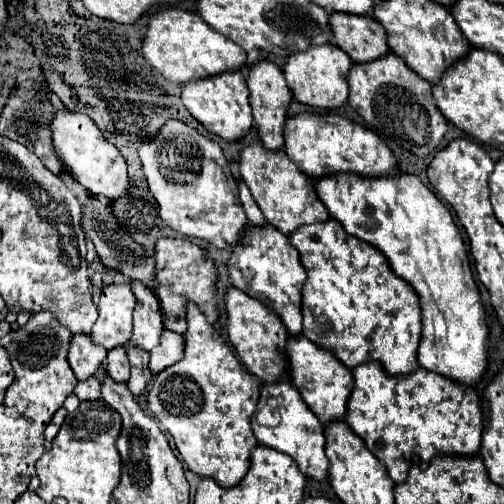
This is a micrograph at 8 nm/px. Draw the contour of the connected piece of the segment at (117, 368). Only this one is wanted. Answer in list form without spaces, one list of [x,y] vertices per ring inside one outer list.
[[[125,347],[107,351],[107,371],[115,381],[127,381],[129,379],[129,361]]]

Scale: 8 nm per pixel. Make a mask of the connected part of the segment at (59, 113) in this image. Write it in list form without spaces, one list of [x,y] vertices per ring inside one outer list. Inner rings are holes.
[[[65,105],[61,109],[55,109],[53,121],[51,121],[51,137],[53,137],[55,153],[63,161],[67,171],[95,197],[117,199],[131,187],[131,181],[127,175],[127,163],[123,155],[115,145],[111,145],[103,137],[103,133],[97,129],[97,125],[89,115],[73,113]]]

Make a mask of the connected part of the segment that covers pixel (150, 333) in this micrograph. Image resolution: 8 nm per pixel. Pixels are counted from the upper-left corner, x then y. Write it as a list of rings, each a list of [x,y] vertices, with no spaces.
[[[131,279],[129,285],[137,297],[137,307],[133,311],[133,337],[131,343],[151,351],[159,343],[159,335],[163,331],[161,323],[161,307],[155,291],[145,283]]]

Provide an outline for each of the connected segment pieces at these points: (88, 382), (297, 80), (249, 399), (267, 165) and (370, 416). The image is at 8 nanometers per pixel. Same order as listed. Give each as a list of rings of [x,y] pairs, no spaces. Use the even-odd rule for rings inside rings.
[[[89,377],[89,379],[85,379],[85,381],[79,381],[73,393],[75,393],[81,401],[85,401],[85,399],[99,399],[99,397],[101,397],[101,391],[99,391],[99,389],[101,389],[99,379],[97,379],[97,377]]]
[[[325,43],[319,47],[309,47],[307,51],[297,51],[287,57],[287,63],[283,67],[285,81],[289,89],[293,91],[293,97],[305,105],[321,107],[321,109],[335,109],[341,107],[347,101],[349,87],[345,81],[345,75],[351,67],[351,57],[343,53],[337,45]]]
[[[187,303],[187,331],[183,333],[185,339],[185,355],[175,365],[159,371],[153,375],[153,381],[147,389],[147,409],[155,417],[155,421],[165,429],[181,453],[187,467],[201,475],[213,477],[221,487],[237,485],[247,469],[249,469],[249,453],[257,445],[257,439],[251,431],[251,417],[257,409],[259,399],[259,385],[253,381],[251,373],[241,365],[241,361],[233,355],[231,347],[225,339],[207,323],[205,315],[195,303]]]
[[[253,141],[243,147],[239,153],[239,173],[243,181],[249,185],[253,199],[257,201],[259,209],[263,211],[267,223],[273,227],[279,227],[281,233],[289,235],[293,233],[299,225],[305,223],[317,223],[329,217],[327,207],[319,201],[313,181],[309,175],[305,175],[289,157],[283,149],[269,151],[261,141]]]
[[[379,361],[363,363],[351,373],[355,387],[347,401],[345,421],[387,467],[395,483],[405,481],[413,457],[429,461],[433,455],[441,453],[473,455],[479,451],[483,415],[479,409],[479,395],[471,385],[459,385],[423,367],[393,377],[385,373]]]

